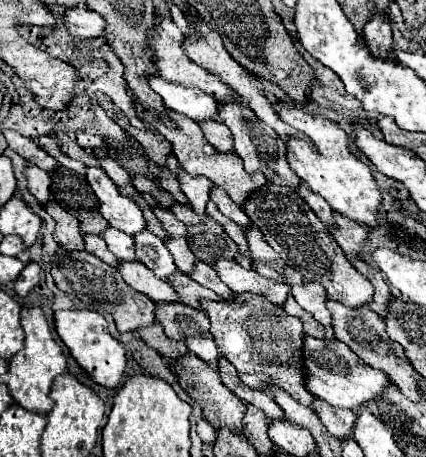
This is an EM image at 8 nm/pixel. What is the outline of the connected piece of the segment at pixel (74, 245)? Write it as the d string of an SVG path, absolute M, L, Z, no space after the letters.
M49 201L43 205L43 209L53 217L55 221L55 241L67 249L67 251L79 251L83 249L83 237L79 231L79 221L77 217L73 217L71 213L67 213L65 209L61 209L55 201Z

